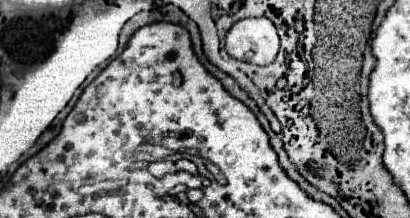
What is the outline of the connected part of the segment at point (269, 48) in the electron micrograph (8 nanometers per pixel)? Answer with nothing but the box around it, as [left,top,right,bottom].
[226,18,280,66]

